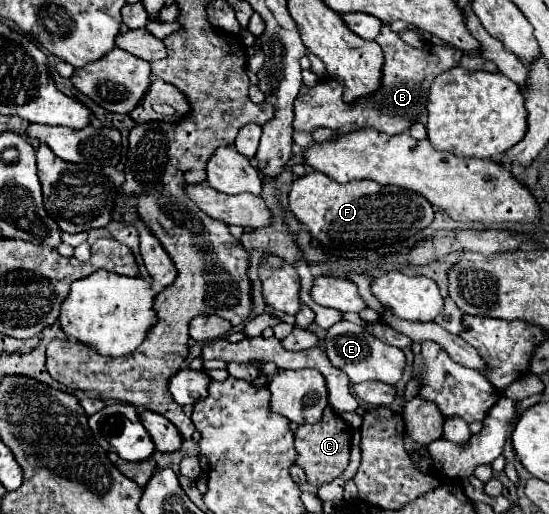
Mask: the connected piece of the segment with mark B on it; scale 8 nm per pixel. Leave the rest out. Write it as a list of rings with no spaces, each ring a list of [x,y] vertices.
[[[384,24],[376,42],[380,44],[384,52],[384,80],[382,88],[374,94],[374,98],[366,98],[358,102],[356,106],[348,106],[342,102],[342,88],[338,82],[320,80],[316,86],[308,88],[302,86],[300,94],[294,102],[294,122],[292,128],[296,132],[312,134],[316,128],[330,128],[336,134],[356,132],[364,128],[376,128],[384,134],[398,134],[410,128],[416,120],[426,116],[426,92],[430,88],[430,82],[444,70],[450,70],[452,66],[460,64],[462,52],[456,48],[442,48],[442,46],[424,46],[424,48],[412,48],[408,46],[398,32],[390,28],[390,24]]]

